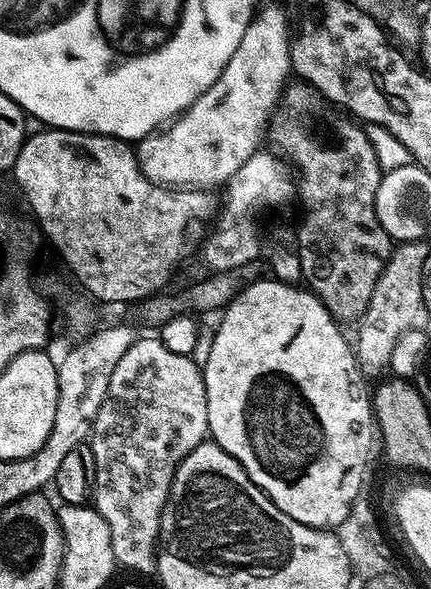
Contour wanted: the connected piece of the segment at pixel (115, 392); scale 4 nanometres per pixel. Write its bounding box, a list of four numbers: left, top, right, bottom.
[88,335,210,573]

